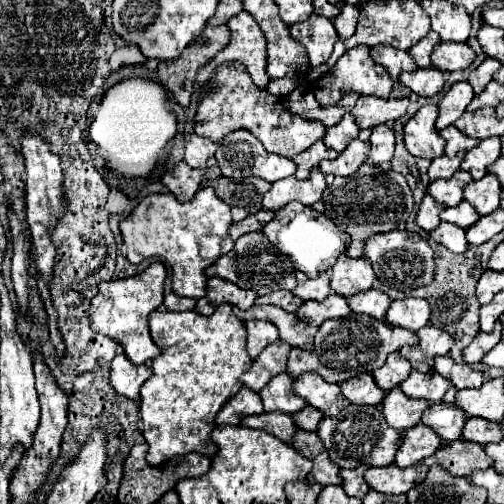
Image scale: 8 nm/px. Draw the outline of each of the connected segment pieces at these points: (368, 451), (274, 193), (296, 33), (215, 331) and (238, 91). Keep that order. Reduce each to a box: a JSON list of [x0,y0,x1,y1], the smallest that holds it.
[[318,405,400,469],[264,167,326,211],[290,13,338,65],[140,303,252,467],[194,61,326,157]]

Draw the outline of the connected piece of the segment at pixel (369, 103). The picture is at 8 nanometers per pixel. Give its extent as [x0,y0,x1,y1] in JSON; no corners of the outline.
[352,97,408,127]

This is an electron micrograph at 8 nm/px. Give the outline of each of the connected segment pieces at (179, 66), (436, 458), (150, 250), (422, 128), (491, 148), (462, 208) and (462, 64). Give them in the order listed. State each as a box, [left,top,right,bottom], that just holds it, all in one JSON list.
[[158,25,230,105],[422,439,492,477],[120,187,234,299],[404,105,444,159],[460,137,500,179],[440,201,480,229],[432,43,476,71]]

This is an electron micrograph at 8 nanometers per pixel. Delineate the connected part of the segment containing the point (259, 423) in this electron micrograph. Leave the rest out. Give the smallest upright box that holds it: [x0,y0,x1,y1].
[240,413,298,443]

